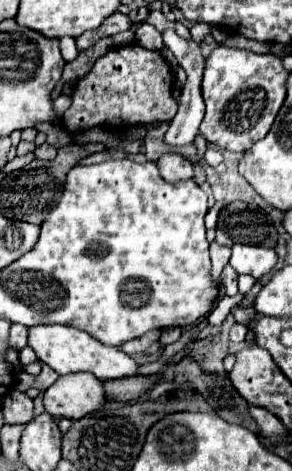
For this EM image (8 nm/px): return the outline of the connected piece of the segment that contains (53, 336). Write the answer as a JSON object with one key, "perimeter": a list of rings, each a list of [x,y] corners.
{"perimeter":[[[47,324],[47,326],[33,326],[29,328],[29,346],[35,350],[37,358],[49,364],[57,374],[71,374],[71,372],[91,372],[99,380],[113,380],[121,376],[135,376],[139,374],[139,362],[125,354],[121,348],[109,348],[89,336],[87,332],[61,326],[61,324]]]}

